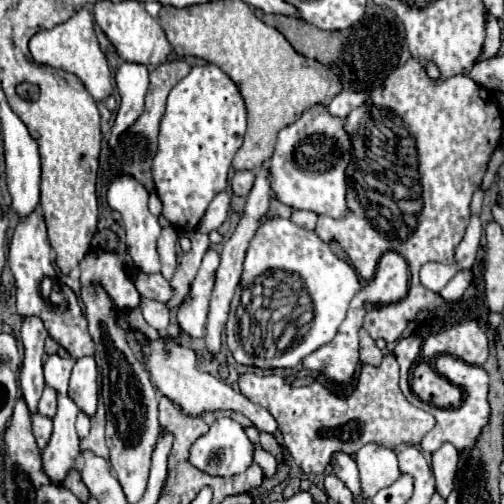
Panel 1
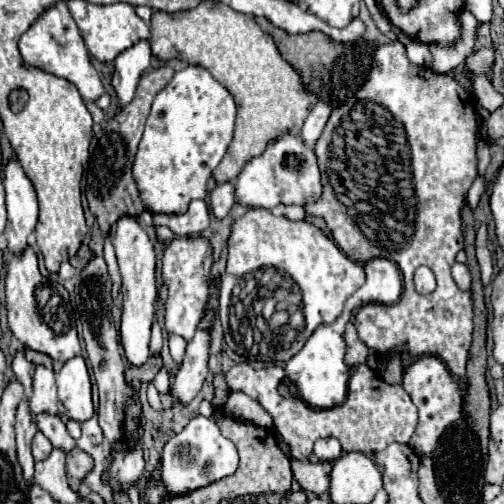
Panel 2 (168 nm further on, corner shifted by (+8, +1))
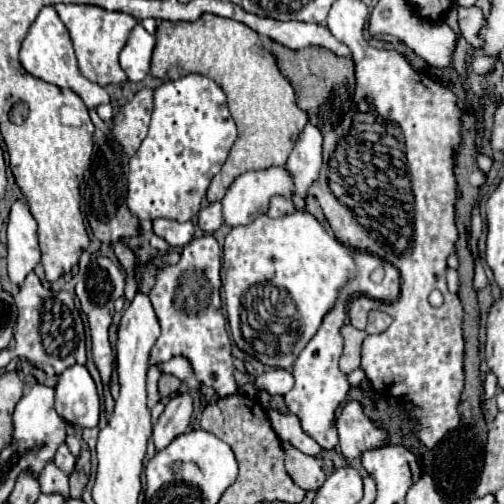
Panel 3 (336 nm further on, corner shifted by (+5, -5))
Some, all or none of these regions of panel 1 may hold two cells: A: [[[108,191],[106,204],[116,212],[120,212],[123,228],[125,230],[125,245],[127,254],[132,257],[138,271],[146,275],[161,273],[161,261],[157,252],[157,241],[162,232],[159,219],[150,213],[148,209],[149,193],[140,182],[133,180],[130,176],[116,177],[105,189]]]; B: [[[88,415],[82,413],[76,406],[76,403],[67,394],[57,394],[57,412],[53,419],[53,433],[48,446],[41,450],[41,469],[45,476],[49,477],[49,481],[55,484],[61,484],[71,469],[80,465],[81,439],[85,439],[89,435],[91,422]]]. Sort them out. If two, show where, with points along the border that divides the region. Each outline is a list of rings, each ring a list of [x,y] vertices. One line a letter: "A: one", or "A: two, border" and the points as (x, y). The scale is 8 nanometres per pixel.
A: one
B: two, border (80, 411), (76, 416), (74, 425), (77, 434), (81, 438)

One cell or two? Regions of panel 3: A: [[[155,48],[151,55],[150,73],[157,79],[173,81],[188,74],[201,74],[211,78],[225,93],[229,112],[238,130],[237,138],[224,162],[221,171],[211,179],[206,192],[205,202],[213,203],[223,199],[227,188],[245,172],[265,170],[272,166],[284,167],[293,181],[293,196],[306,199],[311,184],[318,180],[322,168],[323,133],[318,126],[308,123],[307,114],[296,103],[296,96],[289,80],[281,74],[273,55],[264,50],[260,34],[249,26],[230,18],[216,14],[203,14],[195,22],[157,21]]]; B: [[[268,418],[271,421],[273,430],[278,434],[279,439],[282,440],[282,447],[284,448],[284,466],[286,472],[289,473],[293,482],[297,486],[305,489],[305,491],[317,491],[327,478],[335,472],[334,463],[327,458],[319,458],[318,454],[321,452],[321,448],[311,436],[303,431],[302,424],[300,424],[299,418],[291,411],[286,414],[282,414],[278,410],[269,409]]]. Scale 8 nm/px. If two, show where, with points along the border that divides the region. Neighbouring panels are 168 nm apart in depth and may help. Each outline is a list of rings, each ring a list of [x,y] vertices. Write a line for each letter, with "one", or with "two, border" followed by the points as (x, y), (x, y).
A: two, border (308, 123), (300, 130), (283, 164), (284, 166)
B: two, border (282, 441), (288, 440), (305, 453), (317, 456)

